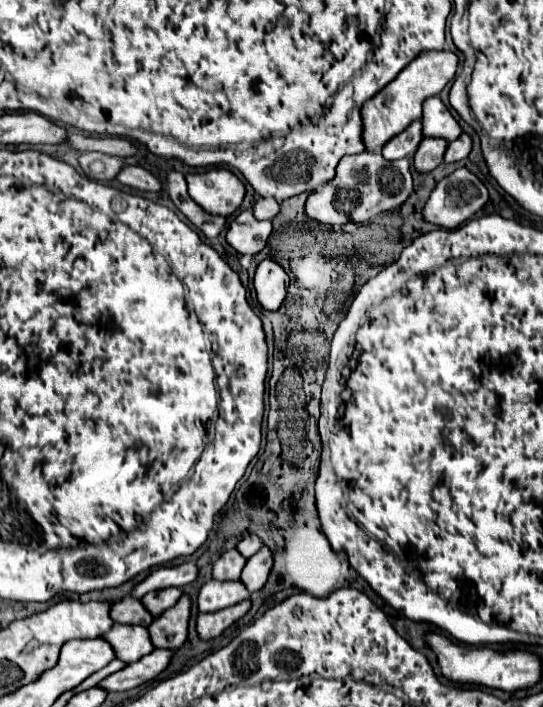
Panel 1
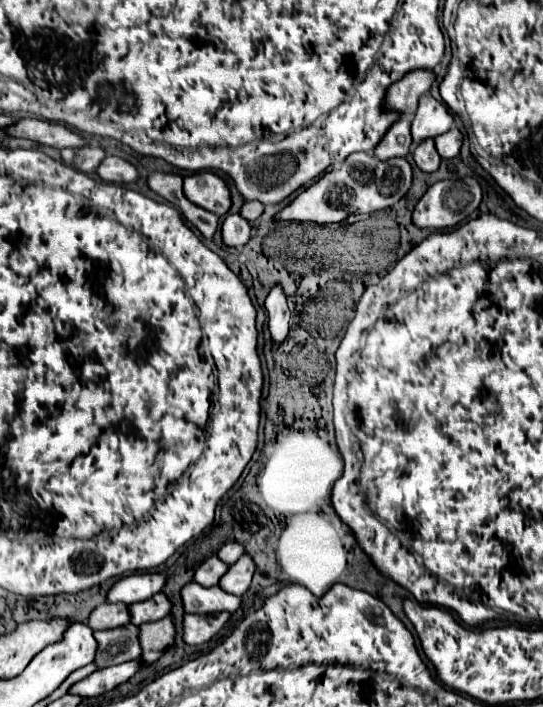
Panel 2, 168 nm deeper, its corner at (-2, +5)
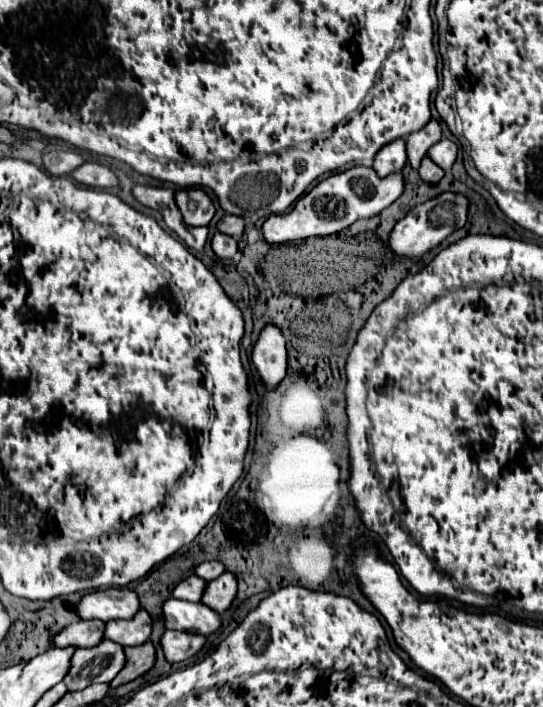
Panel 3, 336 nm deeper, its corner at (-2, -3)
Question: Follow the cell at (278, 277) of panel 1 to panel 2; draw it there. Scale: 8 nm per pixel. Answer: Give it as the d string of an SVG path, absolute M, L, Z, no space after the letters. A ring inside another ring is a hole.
M275 286L267 300L265 300L265 308L267 308L267 322L269 322L269 334L271 334L271 342L273 346L283 344L283 340L289 334L289 306L287 306L287 298L281 290L281 286Z

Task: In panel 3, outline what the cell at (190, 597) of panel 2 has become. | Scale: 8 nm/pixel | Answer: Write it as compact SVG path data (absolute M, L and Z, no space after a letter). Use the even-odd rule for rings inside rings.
M171 598L163 604L163 616L167 630L187 630L199 634L213 634L221 628L223 618L219 612L209 608L203 602L187 602Z

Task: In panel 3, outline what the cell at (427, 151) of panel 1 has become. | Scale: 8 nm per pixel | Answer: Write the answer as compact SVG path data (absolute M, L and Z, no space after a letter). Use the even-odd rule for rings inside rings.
M425 156L425 158L421 160L419 174L421 174L421 178L423 178L425 182L429 182L429 184L437 184L437 182L443 178L443 170L441 170L429 156Z

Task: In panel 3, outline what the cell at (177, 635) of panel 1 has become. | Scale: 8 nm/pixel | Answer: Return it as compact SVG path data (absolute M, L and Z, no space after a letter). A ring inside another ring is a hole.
M147 640L141 646L125 648L125 652L127 652L127 664L125 664L123 672L119 672L119 676L115 676L115 680L111 682L111 688L117 688L121 684L127 684L127 682L143 676L155 664L155 644L151 640Z

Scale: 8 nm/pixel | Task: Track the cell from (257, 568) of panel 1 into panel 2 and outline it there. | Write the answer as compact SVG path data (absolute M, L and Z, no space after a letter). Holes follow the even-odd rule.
M243 554L239 558L239 562L231 564L227 574L221 576L221 582L219 582L219 588L223 588L225 592L231 592L233 596L243 596L251 584L251 578L253 578L253 572L255 572L255 564L251 560L249 554Z

